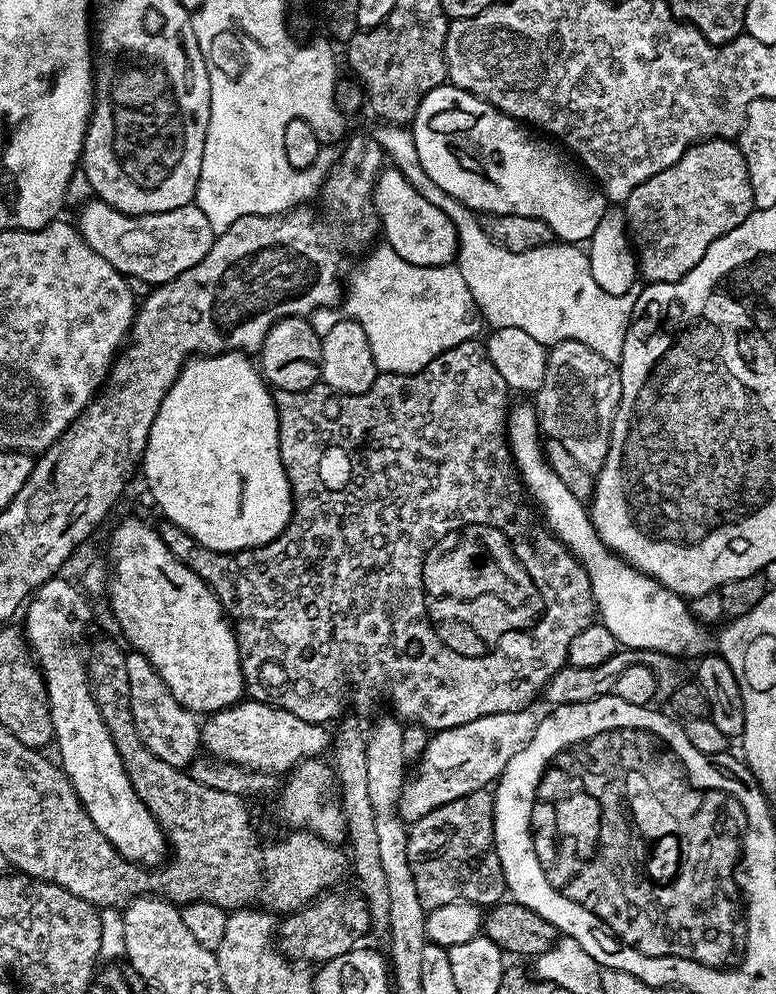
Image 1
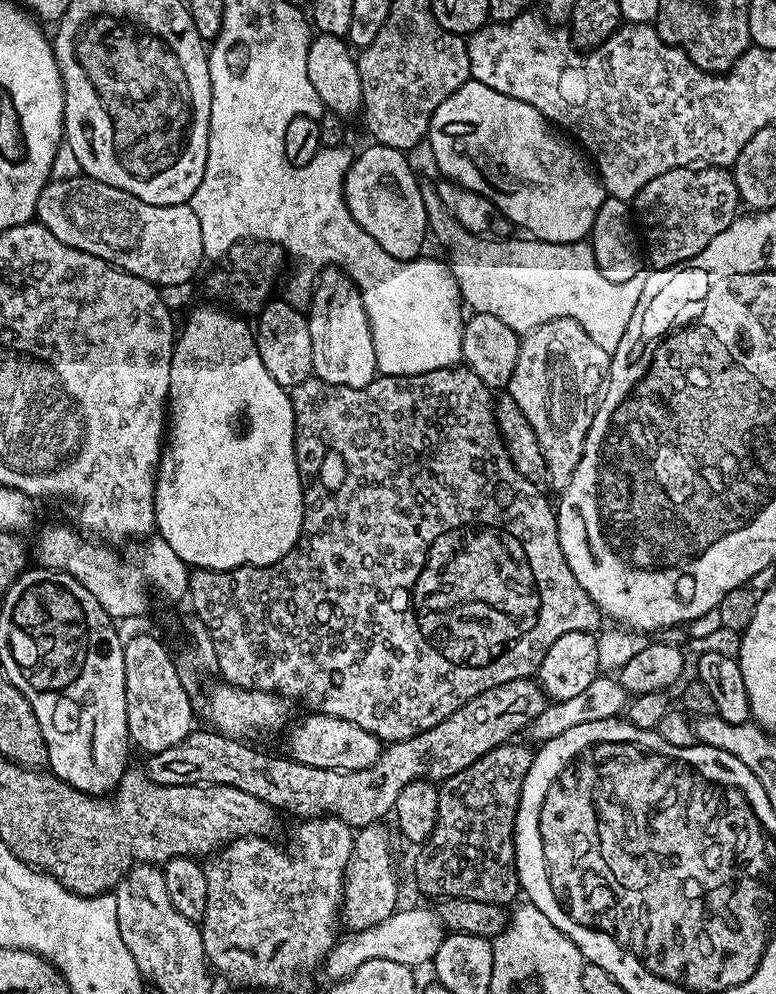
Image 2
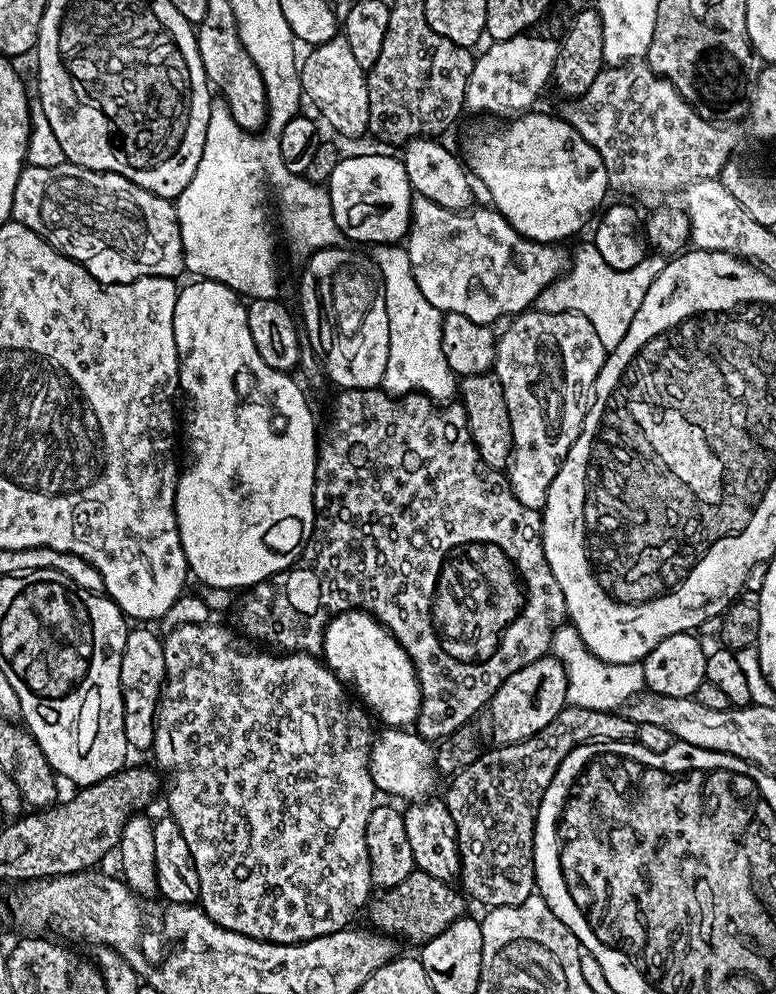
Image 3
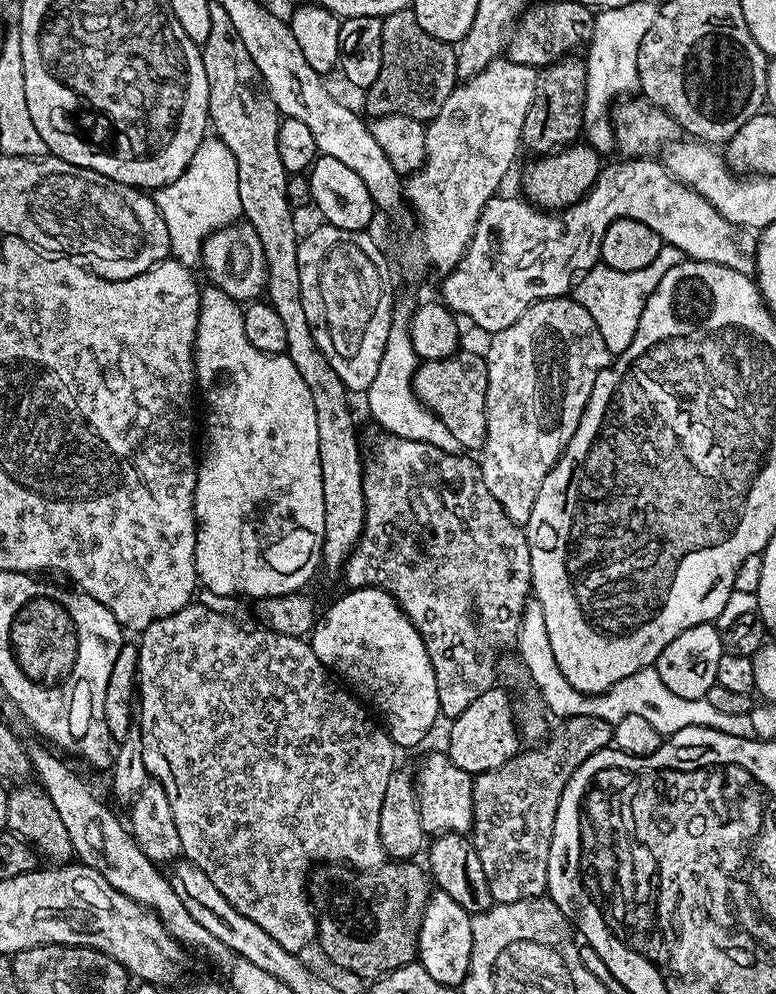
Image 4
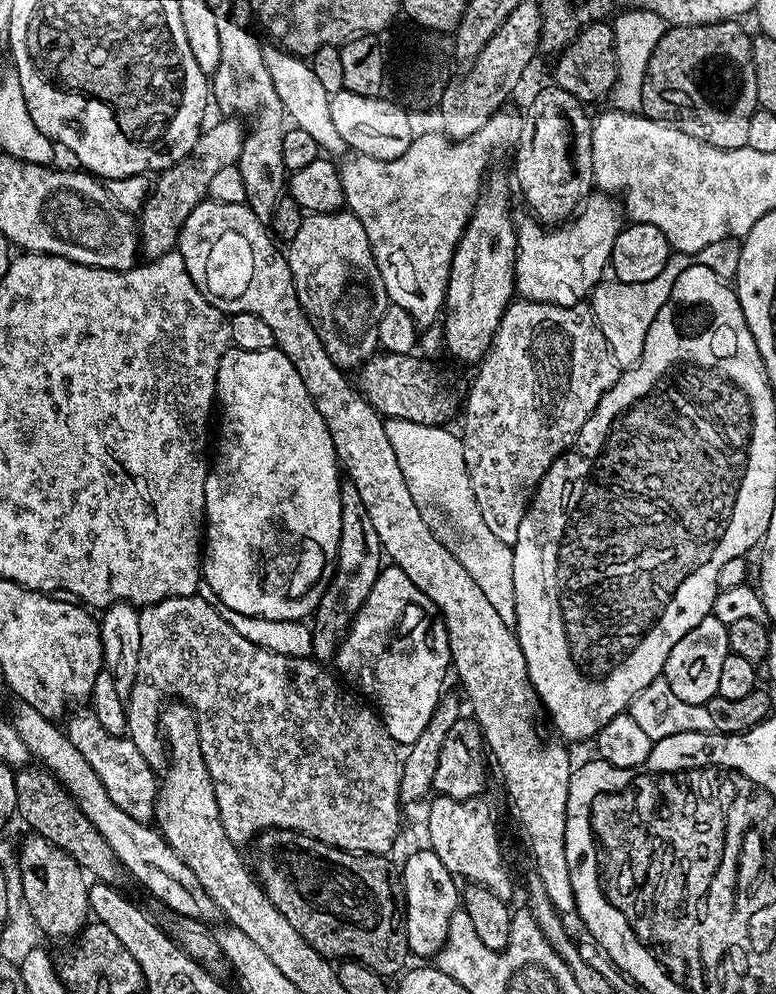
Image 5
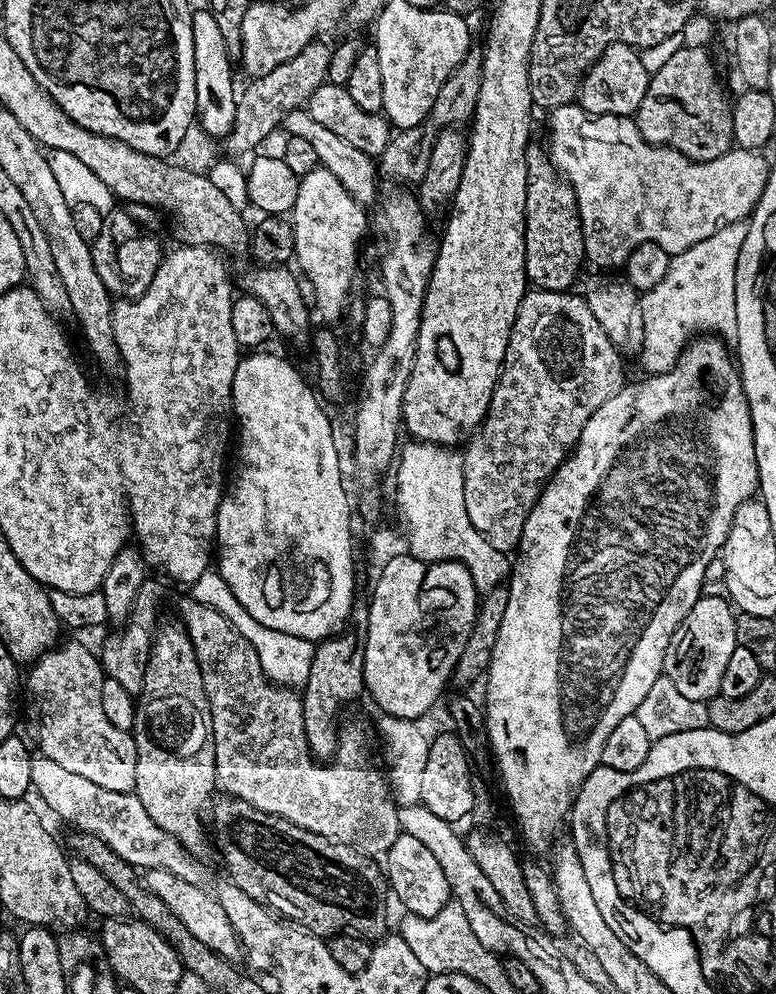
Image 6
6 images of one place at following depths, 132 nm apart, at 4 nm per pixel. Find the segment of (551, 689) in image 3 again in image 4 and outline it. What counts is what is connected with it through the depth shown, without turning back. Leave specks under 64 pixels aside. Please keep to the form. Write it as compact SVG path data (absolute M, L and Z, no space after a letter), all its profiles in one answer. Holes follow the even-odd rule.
M494 686L490 690L486 690L486 694L474 698L474 702L470 702L470 706L466 706L466 710L462 710L462 714L455 716L451 724L452 729L448 732L446 755L452 759L454 766L458 766L470 774L498 770L503 763L521 751L522 737L518 731L518 716L514 711L514 704L512 708L511 698L500 689L500 686Z

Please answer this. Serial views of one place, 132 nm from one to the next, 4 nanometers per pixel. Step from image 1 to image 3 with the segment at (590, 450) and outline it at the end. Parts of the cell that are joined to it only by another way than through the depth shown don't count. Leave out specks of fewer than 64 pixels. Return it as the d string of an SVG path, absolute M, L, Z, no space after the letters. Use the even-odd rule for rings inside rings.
M529 310L521 312L509 324L512 325L504 333L501 331L496 341L494 365L494 375L502 382L502 394L506 394L506 410L510 410L512 459L508 462L506 475L518 502L540 510L562 462L568 457L570 446L574 446L582 430L606 350L592 323L573 312Z

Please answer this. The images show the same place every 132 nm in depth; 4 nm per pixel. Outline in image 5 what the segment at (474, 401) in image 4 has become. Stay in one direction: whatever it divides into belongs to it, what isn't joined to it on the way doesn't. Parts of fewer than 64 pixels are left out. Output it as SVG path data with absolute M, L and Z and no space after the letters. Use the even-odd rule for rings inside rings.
M373 354L358 369L358 391L376 408L381 416L389 420L405 420L415 424L447 425L452 415L457 415L462 396L456 393L456 384L444 368L423 360L417 354Z

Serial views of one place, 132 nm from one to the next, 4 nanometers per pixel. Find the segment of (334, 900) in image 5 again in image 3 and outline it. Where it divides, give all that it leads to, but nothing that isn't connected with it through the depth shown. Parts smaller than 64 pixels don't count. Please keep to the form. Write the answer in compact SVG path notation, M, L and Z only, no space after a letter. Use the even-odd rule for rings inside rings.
M413 870L402 882L398 882L398 886L383 889L369 899L366 905L368 920L372 923L369 925L375 931L401 941L409 940L415 946L423 946L454 922L465 919L465 897L455 888L456 893L452 887L449 881L430 878L430 874Z

